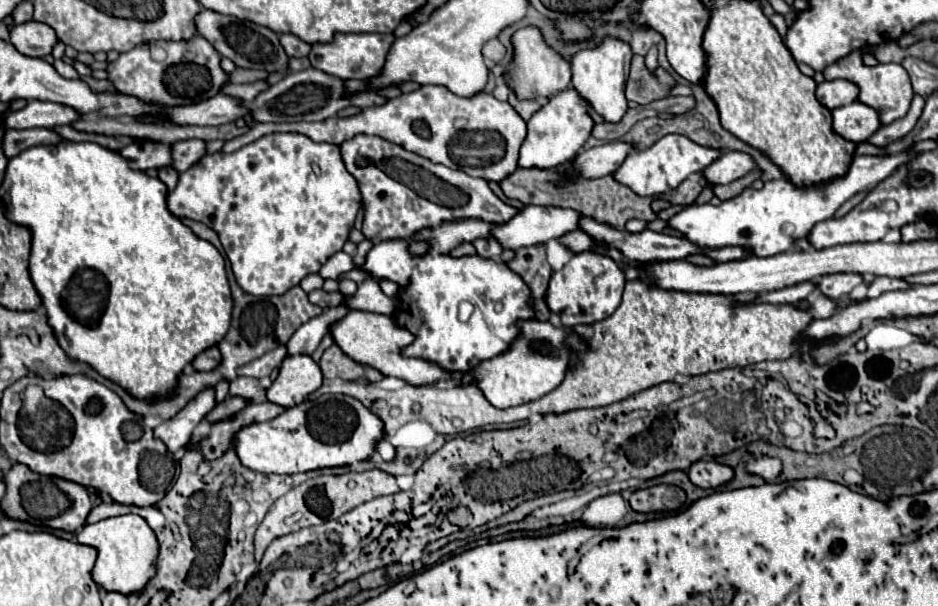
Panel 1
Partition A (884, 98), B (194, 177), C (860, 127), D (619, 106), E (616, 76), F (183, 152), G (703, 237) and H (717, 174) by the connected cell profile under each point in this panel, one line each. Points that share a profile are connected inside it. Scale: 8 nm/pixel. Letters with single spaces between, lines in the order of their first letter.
A
B
C
D E
F
G
H

